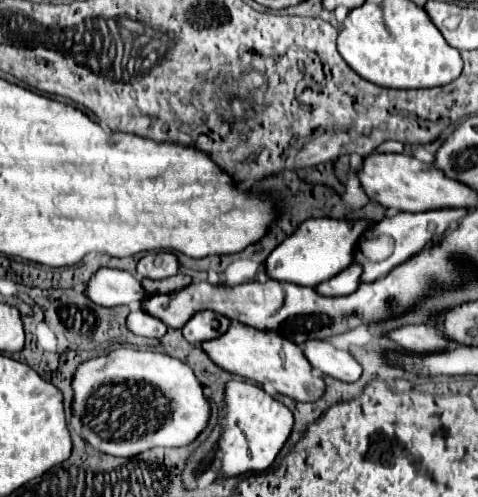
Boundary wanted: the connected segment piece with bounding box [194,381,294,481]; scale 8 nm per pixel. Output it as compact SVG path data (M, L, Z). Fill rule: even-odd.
M228 381L226 383L224 403L226 403L224 429L218 437L218 443L202 459L202 463L198 465L194 475L200 477L212 469L216 473L214 481L224 481L230 477L238 477L246 471L268 469L292 431L292 423L294 423L292 411L286 409L276 399L272 399L264 389L244 383L244 381Z

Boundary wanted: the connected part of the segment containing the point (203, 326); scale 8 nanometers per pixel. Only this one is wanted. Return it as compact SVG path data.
M200 311L184 325L182 333L188 343L200 345L208 339L216 339L216 337L224 335L228 325L230 325L230 321L224 315L218 315L214 311Z

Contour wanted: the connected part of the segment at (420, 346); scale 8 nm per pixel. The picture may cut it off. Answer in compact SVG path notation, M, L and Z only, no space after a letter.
M402 325L396 329L390 329L386 333L386 337L398 345L402 345L404 349L416 351L416 353L428 353L428 351L438 351L438 349L450 349L454 345L450 345L446 339L442 339L440 331L434 331L428 325Z

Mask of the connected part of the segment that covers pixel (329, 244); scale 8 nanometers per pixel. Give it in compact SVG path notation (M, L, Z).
M308 219L290 237L286 237L264 261L266 275L286 283L300 283L302 287L314 287L352 263L352 249L360 235L372 225L372 221L348 221L348 219Z

